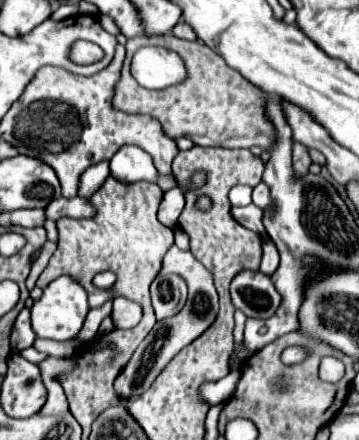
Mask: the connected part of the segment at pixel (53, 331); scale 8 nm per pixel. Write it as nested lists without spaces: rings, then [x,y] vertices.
[[[63,275],[63,277],[57,277],[43,291],[43,297],[33,303],[33,307],[31,307],[31,325],[33,325],[33,331],[35,331],[37,337],[53,339],[53,341],[69,341],[69,339],[79,335],[87,311],[89,311],[87,293],[83,291],[83,287],[79,287],[79,283],[75,283],[71,277]]]

